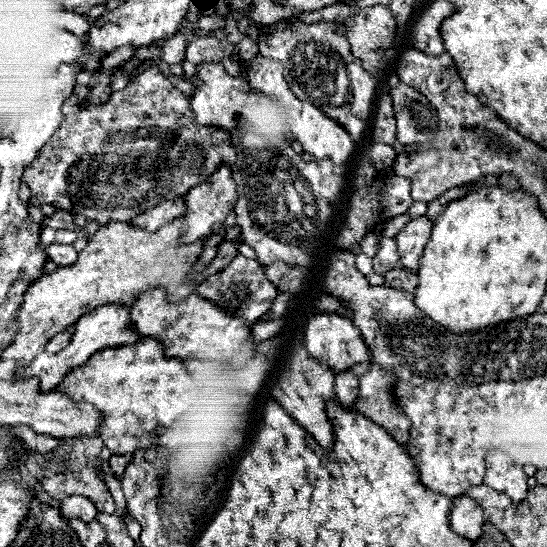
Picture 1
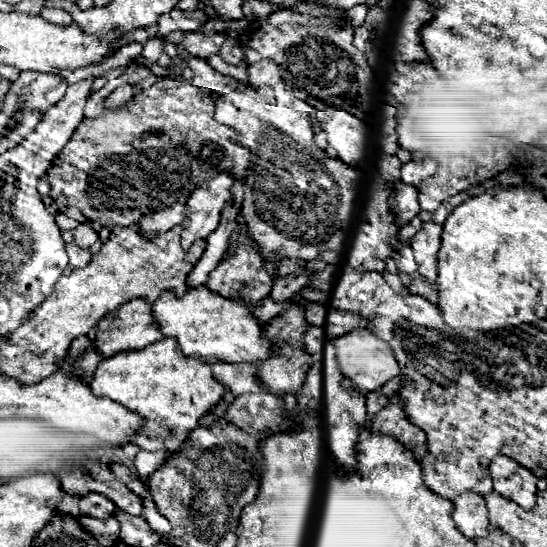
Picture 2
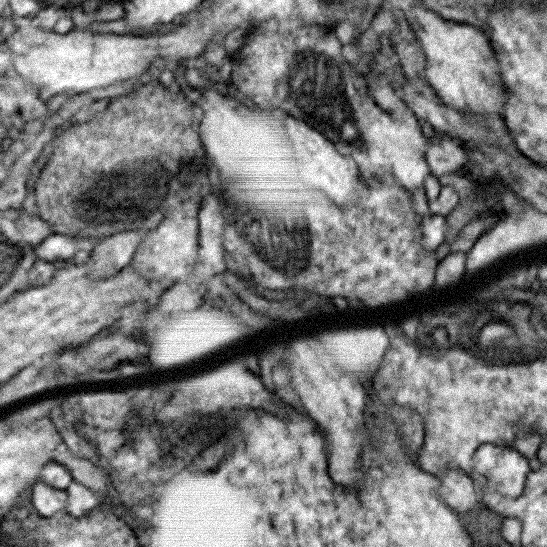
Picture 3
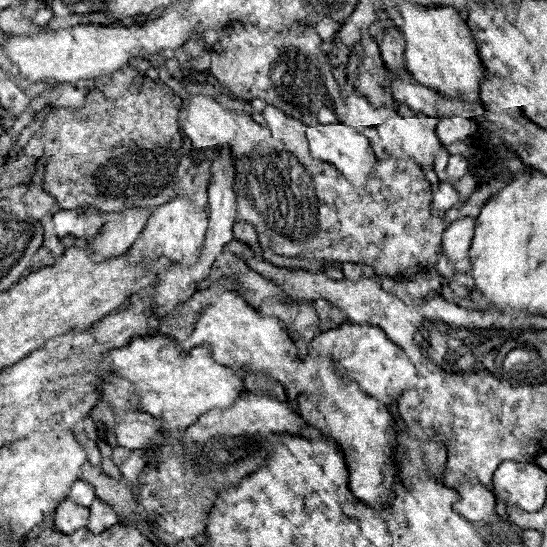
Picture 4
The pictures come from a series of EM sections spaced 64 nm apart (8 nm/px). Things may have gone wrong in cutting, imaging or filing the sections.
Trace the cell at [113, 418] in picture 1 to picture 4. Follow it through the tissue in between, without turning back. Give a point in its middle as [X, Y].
[181, 387]

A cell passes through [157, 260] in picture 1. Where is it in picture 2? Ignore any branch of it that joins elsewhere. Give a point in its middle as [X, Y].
[130, 266]

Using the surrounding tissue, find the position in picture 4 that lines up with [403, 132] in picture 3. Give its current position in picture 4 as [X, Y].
[380, 113]

